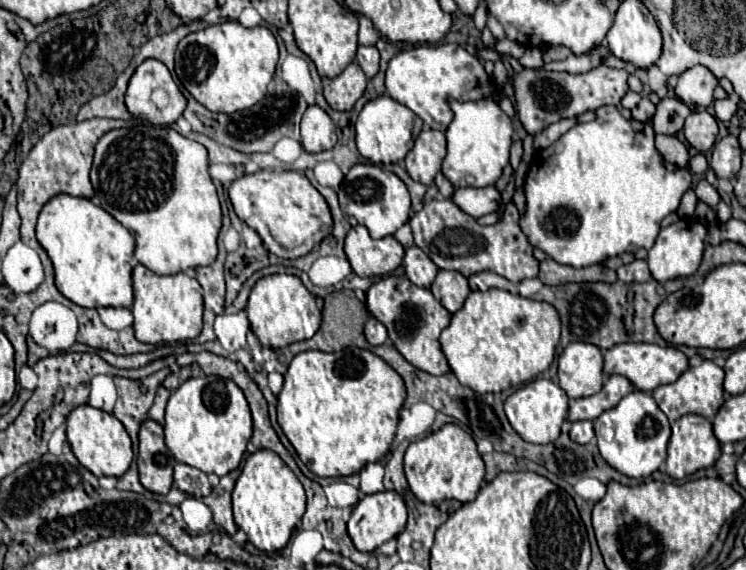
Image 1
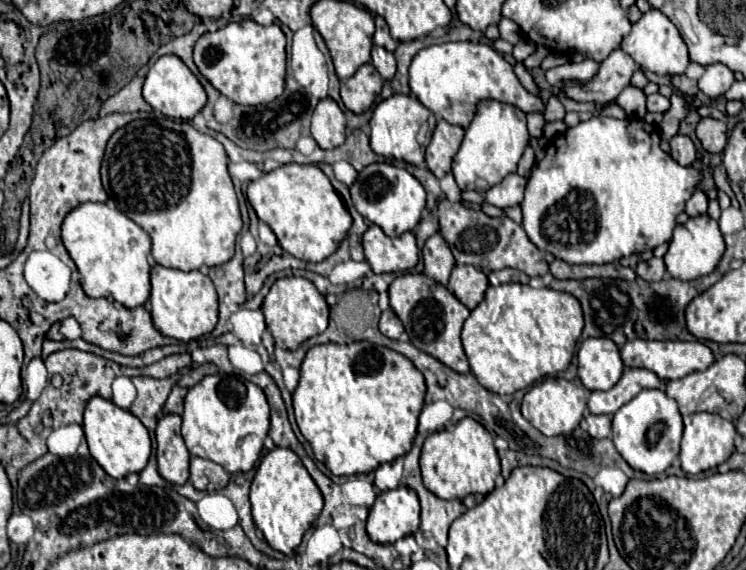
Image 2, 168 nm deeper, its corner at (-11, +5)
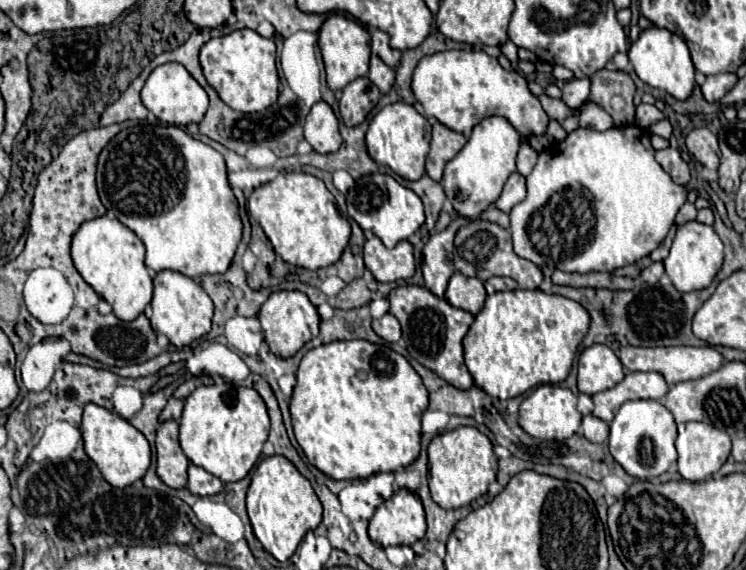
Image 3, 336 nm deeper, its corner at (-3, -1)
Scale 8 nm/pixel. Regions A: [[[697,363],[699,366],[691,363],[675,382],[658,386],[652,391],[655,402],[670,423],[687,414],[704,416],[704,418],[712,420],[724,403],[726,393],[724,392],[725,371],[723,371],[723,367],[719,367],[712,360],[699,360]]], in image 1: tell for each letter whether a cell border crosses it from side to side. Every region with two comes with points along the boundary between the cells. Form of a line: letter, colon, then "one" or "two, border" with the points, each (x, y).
A: one

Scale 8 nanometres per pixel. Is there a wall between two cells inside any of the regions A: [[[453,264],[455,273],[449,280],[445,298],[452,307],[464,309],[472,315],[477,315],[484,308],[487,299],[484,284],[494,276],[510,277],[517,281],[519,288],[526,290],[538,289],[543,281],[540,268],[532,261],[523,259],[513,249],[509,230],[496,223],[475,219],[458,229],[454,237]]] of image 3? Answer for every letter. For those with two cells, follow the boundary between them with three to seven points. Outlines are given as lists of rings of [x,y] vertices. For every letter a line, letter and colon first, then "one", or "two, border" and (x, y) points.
A: two, border (455, 270), (457, 269), (467, 276), (476, 276), (483, 281)

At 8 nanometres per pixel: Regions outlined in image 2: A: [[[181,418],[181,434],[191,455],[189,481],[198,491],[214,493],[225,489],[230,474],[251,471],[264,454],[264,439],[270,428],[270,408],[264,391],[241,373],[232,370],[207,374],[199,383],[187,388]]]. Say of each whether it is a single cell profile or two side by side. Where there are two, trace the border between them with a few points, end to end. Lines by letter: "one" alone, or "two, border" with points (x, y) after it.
A: two, border (191, 456), (201, 456), (216, 462), (229, 474)

